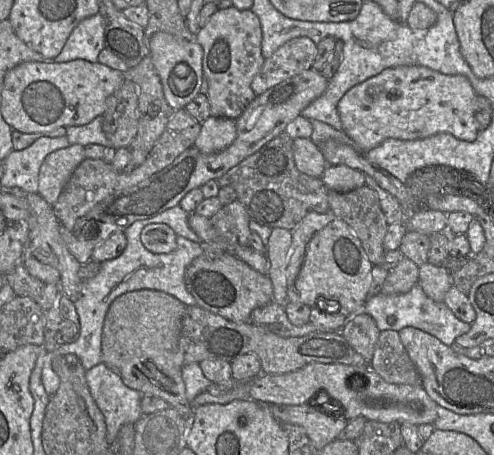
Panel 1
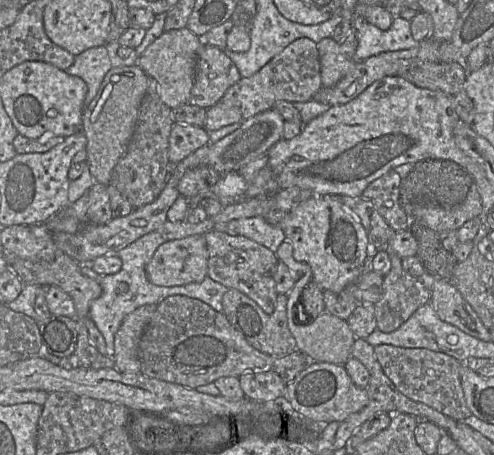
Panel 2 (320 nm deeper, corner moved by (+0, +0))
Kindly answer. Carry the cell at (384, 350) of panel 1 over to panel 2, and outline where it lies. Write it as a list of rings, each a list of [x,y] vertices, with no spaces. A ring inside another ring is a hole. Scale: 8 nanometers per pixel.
[[[389,344],[375,346],[374,354],[385,375],[406,397],[424,403],[456,421],[463,421],[472,415],[466,405],[461,385],[463,362],[442,352]]]

